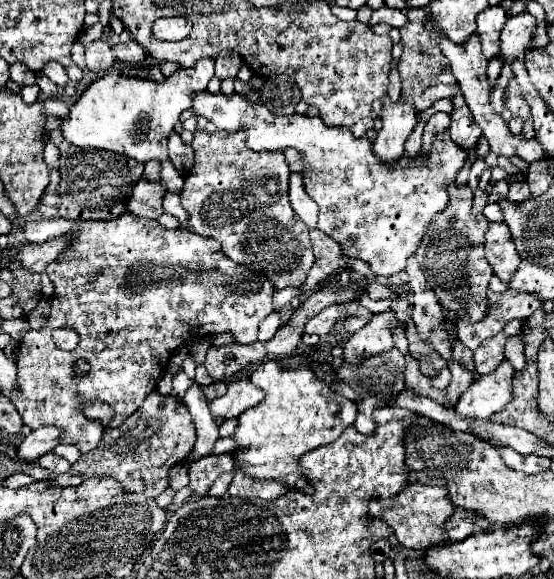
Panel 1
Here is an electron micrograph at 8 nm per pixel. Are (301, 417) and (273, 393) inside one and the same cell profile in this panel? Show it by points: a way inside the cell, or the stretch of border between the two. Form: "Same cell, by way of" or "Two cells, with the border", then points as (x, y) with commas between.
Same cell, by way of (294, 396)

